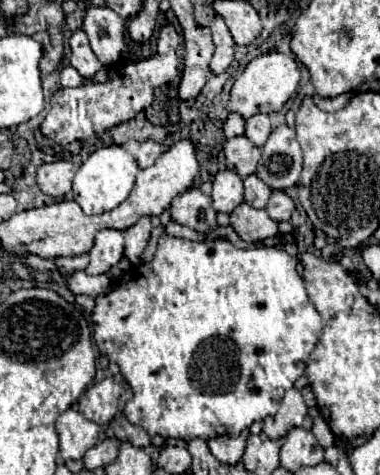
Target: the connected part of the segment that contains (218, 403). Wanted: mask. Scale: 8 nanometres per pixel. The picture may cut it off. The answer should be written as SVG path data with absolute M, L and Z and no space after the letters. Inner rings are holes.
M161 235L157 253L151 263L141 263L137 269L129 269L119 285L111 289L105 295L95 297L95 309L93 309L93 339L99 347L99 353L105 355L111 363L117 363L123 377L133 389L133 397L125 405L125 417L133 423L145 429L149 435L161 435L161 437L171 437L171 439L183 439L191 441L195 437L199 439L213 439L219 435L229 435L237 437L243 429L251 427L255 421L263 421L269 415L275 415L279 411L281 399L287 389L293 387L293 383L303 375L307 359L315 345L319 343L319 337L323 333L325 321L315 309L315 305L307 297L305 281L297 273L297 261L291 257L285 249L281 247L259 247L259 249L237 249L233 247L227 239L217 239L217 241L187 241L187 239L177 239L169 235Z

